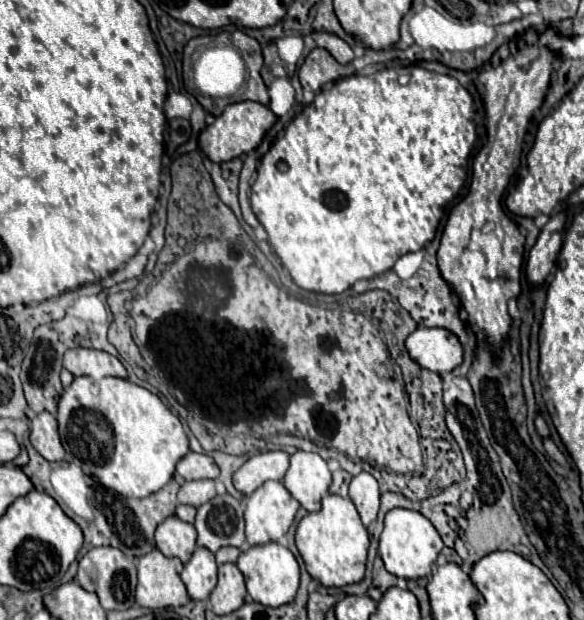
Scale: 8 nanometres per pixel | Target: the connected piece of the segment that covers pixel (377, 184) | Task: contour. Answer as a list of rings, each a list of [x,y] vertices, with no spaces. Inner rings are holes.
[[[384,68],[374,72],[372,76],[352,74],[332,82],[328,88],[322,88],[316,94],[314,102],[304,106],[304,110],[296,118],[292,118],[292,122],[284,130],[284,136],[278,138],[272,144],[272,148],[264,154],[258,166],[258,176],[250,190],[252,210],[266,230],[270,246],[274,248],[282,264],[288,268],[292,280],[300,288],[324,292],[324,294],[334,294],[334,292],[338,294],[342,290],[348,290],[358,280],[374,278],[378,274],[388,272],[402,254],[424,248],[426,242],[430,242],[436,236],[438,224],[444,216],[440,214],[440,210],[456,198],[456,194],[460,192],[468,176],[468,158],[470,158],[474,140],[476,140],[476,128],[474,128],[472,98],[456,78],[434,74],[424,68],[404,68],[404,70]],[[400,74],[408,76],[406,84],[400,84]]]

